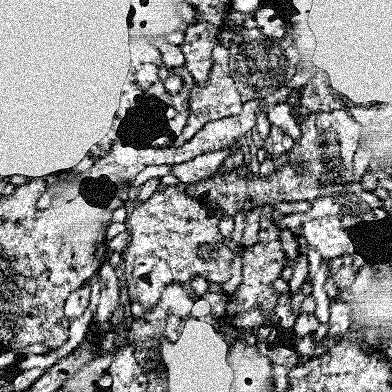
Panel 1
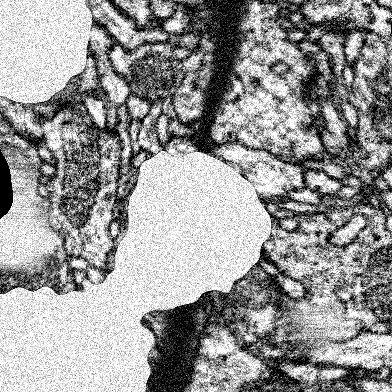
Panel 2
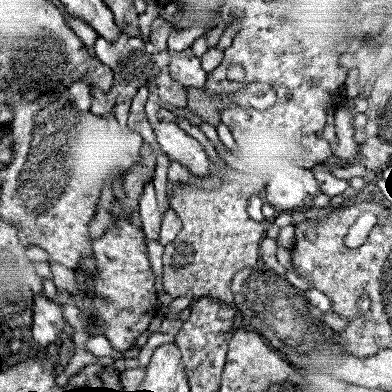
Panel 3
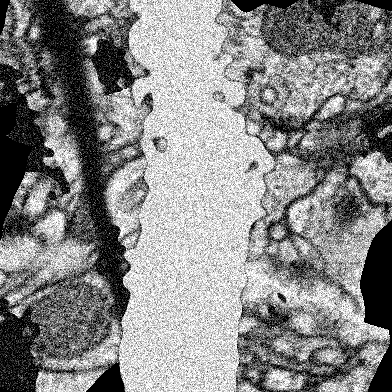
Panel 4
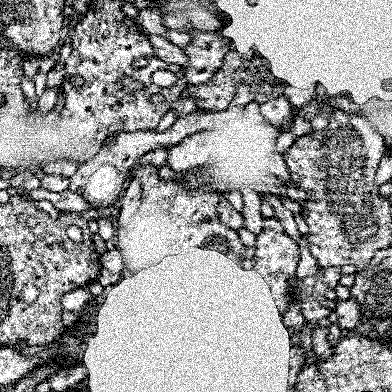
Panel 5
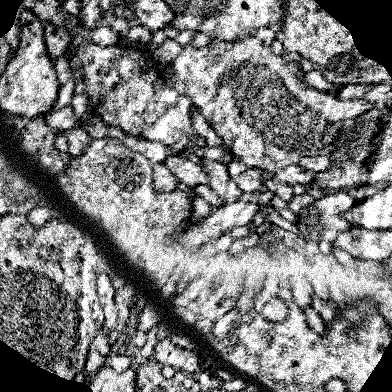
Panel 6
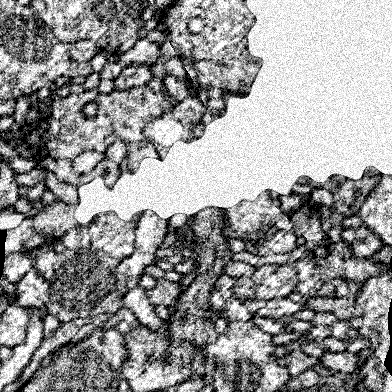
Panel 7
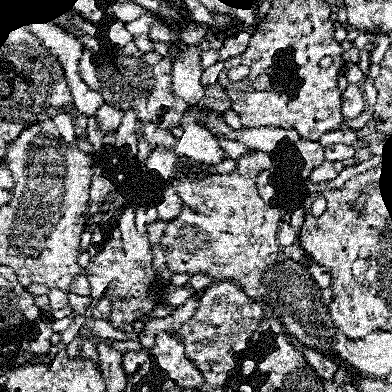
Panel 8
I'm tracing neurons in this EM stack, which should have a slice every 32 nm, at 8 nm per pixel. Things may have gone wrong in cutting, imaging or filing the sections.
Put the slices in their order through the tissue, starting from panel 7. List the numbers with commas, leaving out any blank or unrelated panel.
7, 1, 4, 5, 8, 2, 3, 6

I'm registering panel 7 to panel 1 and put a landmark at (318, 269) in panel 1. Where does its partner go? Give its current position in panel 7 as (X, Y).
(287, 334)

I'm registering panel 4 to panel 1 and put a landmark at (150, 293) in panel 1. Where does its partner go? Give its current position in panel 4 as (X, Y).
(304, 186)

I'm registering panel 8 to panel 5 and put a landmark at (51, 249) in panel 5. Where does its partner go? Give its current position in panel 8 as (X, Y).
(342, 221)

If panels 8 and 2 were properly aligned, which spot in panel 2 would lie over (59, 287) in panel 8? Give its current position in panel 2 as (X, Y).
(95, 262)

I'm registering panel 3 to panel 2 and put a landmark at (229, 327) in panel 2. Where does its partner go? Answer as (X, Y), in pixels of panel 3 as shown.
(258, 333)

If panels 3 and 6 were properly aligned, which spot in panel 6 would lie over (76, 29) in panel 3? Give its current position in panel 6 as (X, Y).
(372, 186)

